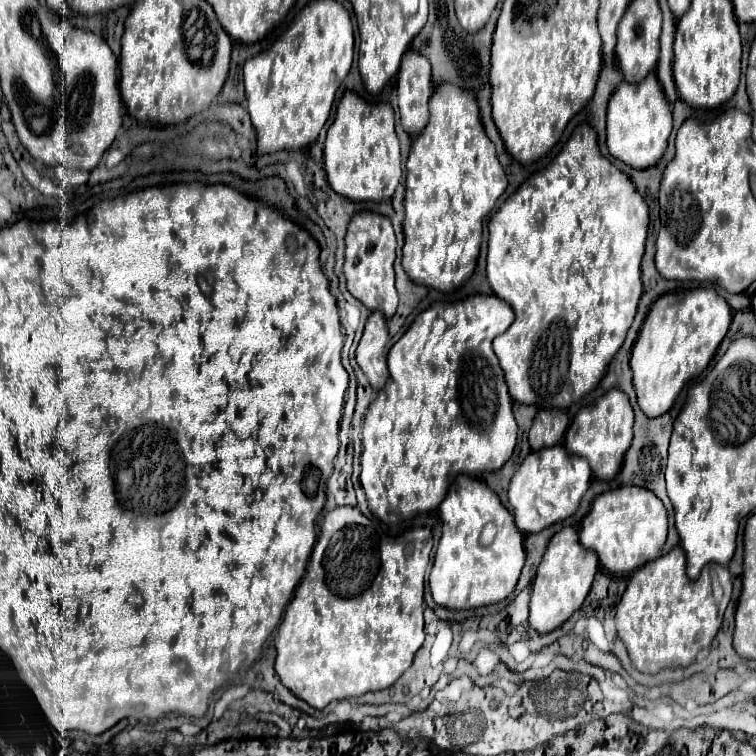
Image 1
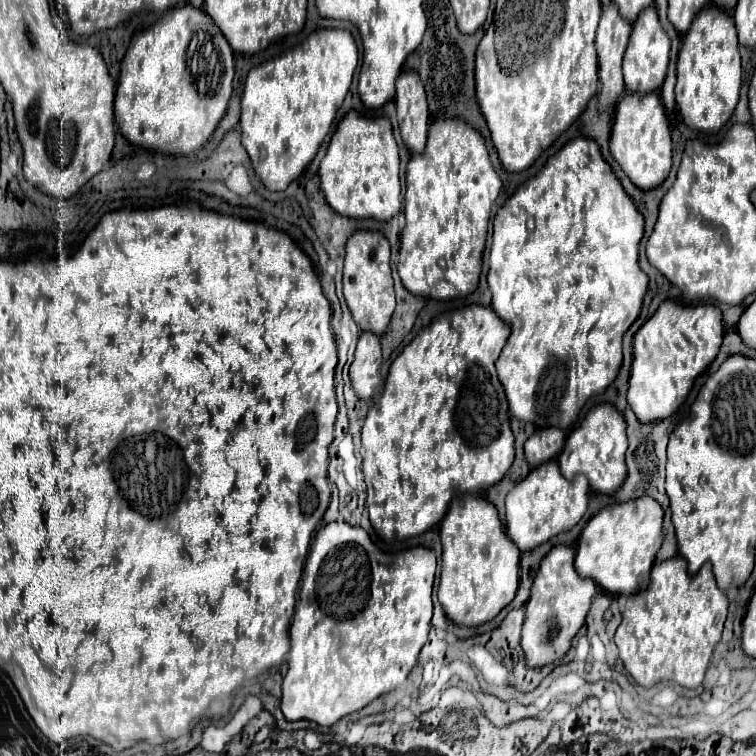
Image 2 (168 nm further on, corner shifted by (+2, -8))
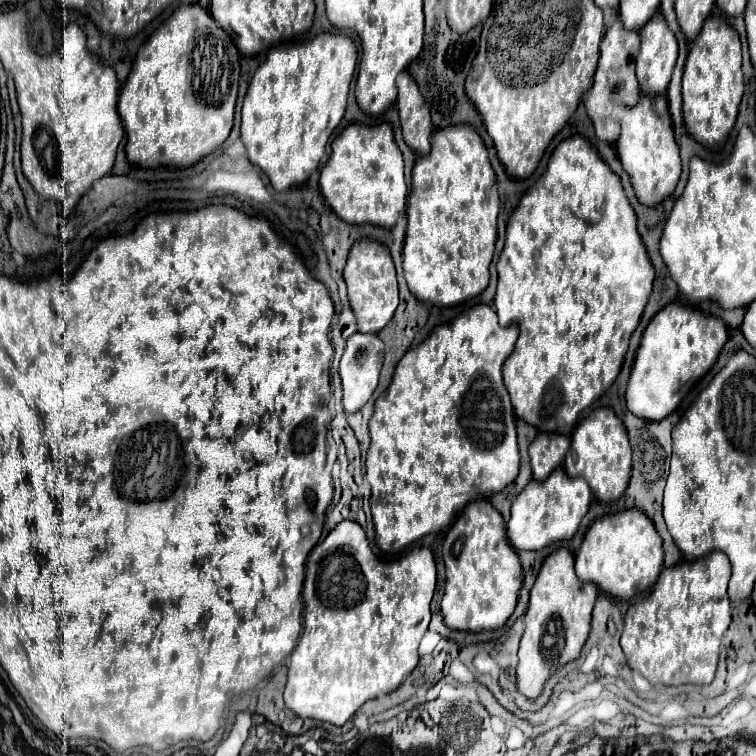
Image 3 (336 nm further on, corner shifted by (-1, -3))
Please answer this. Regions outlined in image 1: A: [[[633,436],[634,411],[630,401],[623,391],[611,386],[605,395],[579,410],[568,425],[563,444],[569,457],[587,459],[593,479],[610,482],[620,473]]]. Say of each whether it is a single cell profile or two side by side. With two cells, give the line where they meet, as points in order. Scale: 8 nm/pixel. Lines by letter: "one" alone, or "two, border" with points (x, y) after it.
A: one

